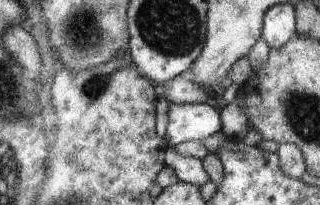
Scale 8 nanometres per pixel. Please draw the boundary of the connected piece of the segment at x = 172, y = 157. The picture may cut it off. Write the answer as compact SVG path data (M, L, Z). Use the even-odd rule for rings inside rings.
M166 147L163 162L164 166L169 166L178 181L200 187L209 180L200 160L183 158L175 152L174 147Z

